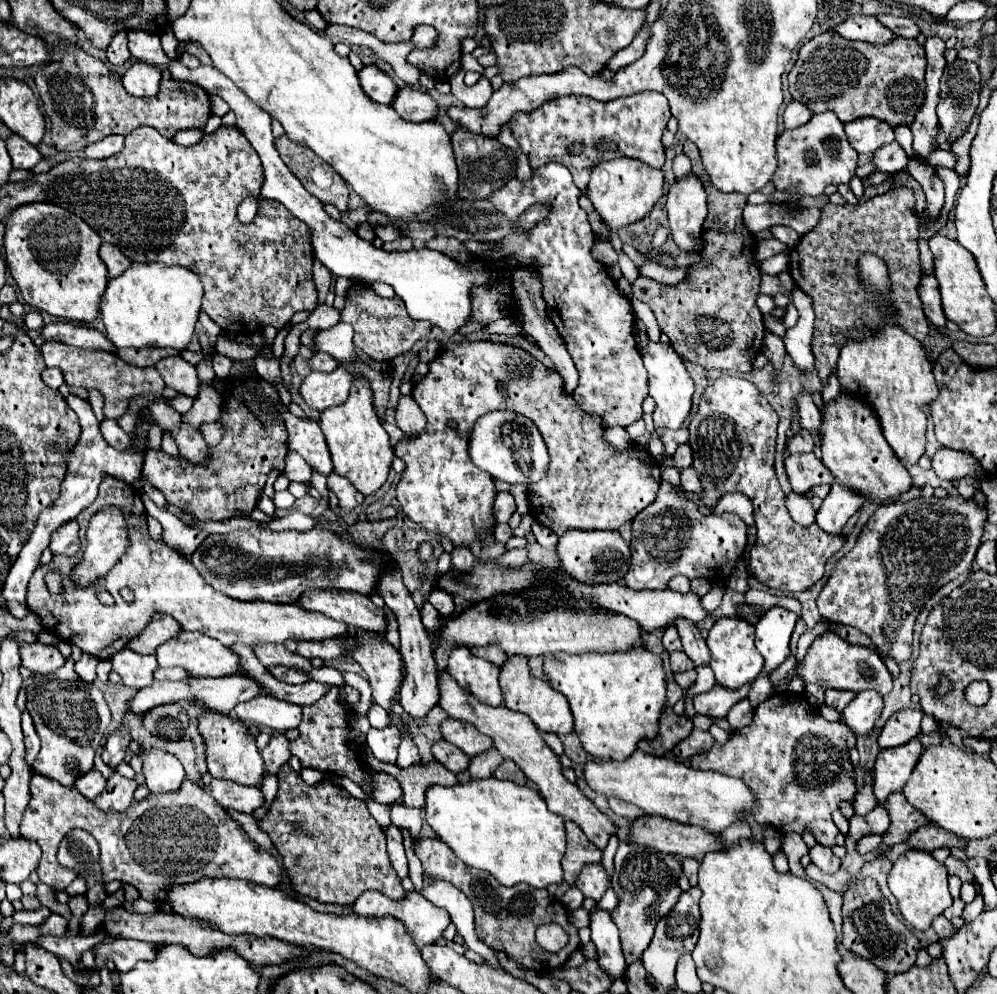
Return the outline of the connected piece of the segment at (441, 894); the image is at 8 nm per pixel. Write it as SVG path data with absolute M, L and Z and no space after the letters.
M426 882L424 884L424 890L422 890L422 896L426 896L432 904L440 906L440 908L446 908L452 916L452 922L456 924L458 928L458 934L464 938L466 946L470 950L474 950L476 954L480 954L484 958L484 964L494 968L494 970L504 970L494 954L492 948L488 948L484 942L480 942L476 938L476 932L474 932L474 914L472 914L472 904L466 896L462 896L462 892L458 888L454 888L452 884L448 882Z

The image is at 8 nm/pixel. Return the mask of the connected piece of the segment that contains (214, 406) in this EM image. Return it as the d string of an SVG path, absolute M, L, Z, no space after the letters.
M210 360L198 364L196 370L198 370L198 378L200 378L200 392L198 392L196 404L184 416L184 420L192 427L199 428L203 423L218 422L220 420L224 398L210 386L210 382L216 378Z

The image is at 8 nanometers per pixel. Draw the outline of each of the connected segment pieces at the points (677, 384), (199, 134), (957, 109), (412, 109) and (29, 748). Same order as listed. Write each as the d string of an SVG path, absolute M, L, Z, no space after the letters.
M648 342L648 346L644 348L644 366L648 370L648 392L656 402L656 410L652 414L654 418L654 432L650 436L648 442L648 450L650 454L656 458L664 452L664 444L658 436L660 428L668 428L668 430L676 430L684 424L684 420L690 416L690 408L692 408L692 394L694 394L694 382L688 374L688 370L684 368L682 358L674 352L672 346L662 344L662 342Z
M185 130L179 131L173 138L173 141L185 147L192 146L198 143L204 135L202 130Z
M956 58L956 62L946 64L942 80L940 80L940 104L938 104L938 120L942 126L942 132L946 134L948 142L956 142L968 128L976 106L978 106L978 94L980 94L980 70L976 62L968 62L962 58Z
M404 86L392 100L392 108L408 122L426 122L436 118L436 102L422 90Z
M26 710L22 712L22 730L24 730L24 744L26 744L26 762L32 764L40 750L40 740L38 740L34 722L30 720L30 714Z

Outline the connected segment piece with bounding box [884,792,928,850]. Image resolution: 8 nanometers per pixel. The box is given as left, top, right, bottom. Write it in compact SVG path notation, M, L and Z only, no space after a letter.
M902 792L892 794L888 798L886 806L888 806L888 812L890 812L892 824L890 824L890 830L886 832L886 838L884 838L884 850L888 846L892 846L892 844L898 844L898 842L906 840L906 836L912 830L916 830L916 828L920 828L922 824L928 822L916 808L912 808L906 802L906 798L902 796Z

